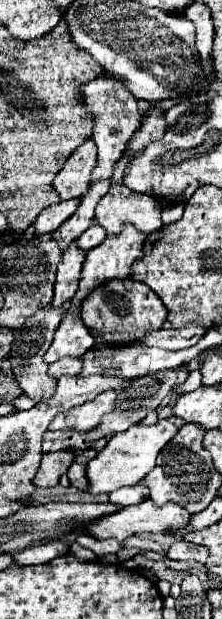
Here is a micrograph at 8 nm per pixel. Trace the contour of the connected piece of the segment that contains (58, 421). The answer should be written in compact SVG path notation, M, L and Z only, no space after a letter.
M116 390L98 394L94 400L84 402L82 406L76 406L66 414L58 414L50 422L50 430L92 430L94 426L98 426L104 414L114 410L114 398Z

